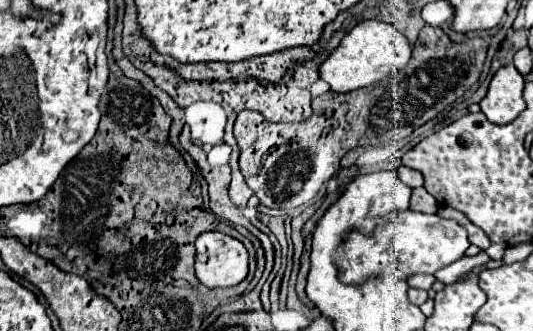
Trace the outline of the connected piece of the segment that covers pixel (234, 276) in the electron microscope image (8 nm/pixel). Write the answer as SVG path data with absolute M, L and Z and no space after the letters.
M203 233L197 237L195 271L207 287L233 287L249 273L247 249L225 233Z

